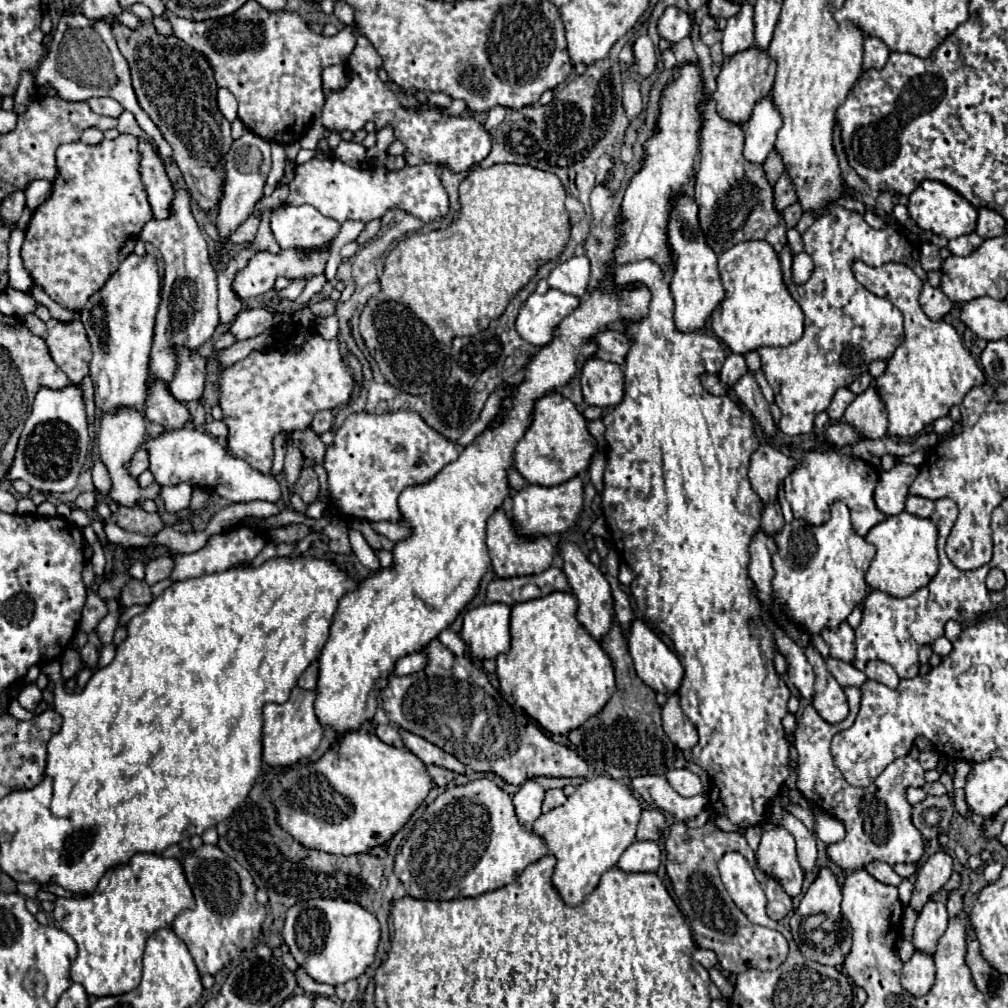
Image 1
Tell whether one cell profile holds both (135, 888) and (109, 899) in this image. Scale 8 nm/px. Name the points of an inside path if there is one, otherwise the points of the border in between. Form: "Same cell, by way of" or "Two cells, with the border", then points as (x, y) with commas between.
Same cell, by way of (117, 894)

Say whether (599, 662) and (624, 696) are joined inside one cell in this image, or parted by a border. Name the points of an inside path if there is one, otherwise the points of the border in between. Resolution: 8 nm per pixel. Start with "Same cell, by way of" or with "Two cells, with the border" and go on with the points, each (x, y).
Two cells, with the border (579, 727), (585, 724), (594, 714), (601, 712), (615, 692), (614, 663), (610, 656), (608, 656), (608, 653), (602, 648), (600, 641)

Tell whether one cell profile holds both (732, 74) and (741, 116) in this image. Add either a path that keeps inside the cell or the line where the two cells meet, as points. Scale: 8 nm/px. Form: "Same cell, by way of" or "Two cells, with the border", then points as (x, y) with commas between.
Same cell, by way of (737, 113)

